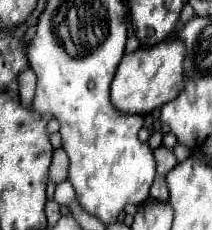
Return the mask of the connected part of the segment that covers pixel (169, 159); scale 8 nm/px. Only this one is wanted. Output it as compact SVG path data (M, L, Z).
M162 145L154 149L154 159L156 159L156 177L166 177L168 171L176 165L174 153Z

